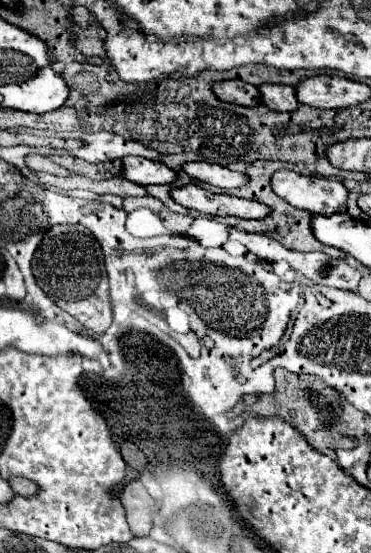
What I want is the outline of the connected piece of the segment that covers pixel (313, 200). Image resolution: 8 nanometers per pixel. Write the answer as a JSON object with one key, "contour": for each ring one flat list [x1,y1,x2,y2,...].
{"contour":[[287,169,273,173,271,189,295,209,319,215,337,213,347,201,347,189,343,183,325,177,307,177]]}

